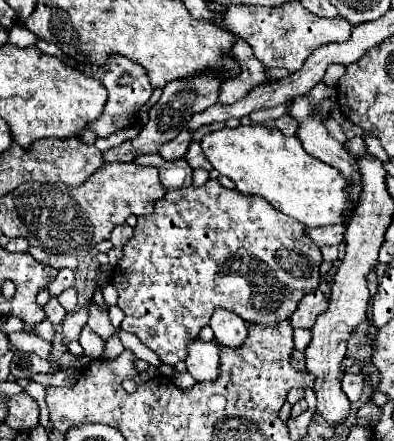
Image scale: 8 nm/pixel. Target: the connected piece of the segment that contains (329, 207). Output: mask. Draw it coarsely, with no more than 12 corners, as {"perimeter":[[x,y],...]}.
{"perimeter":[[275,127],[207,133],[239,193],[309,229],[343,223],[353,181]]}

